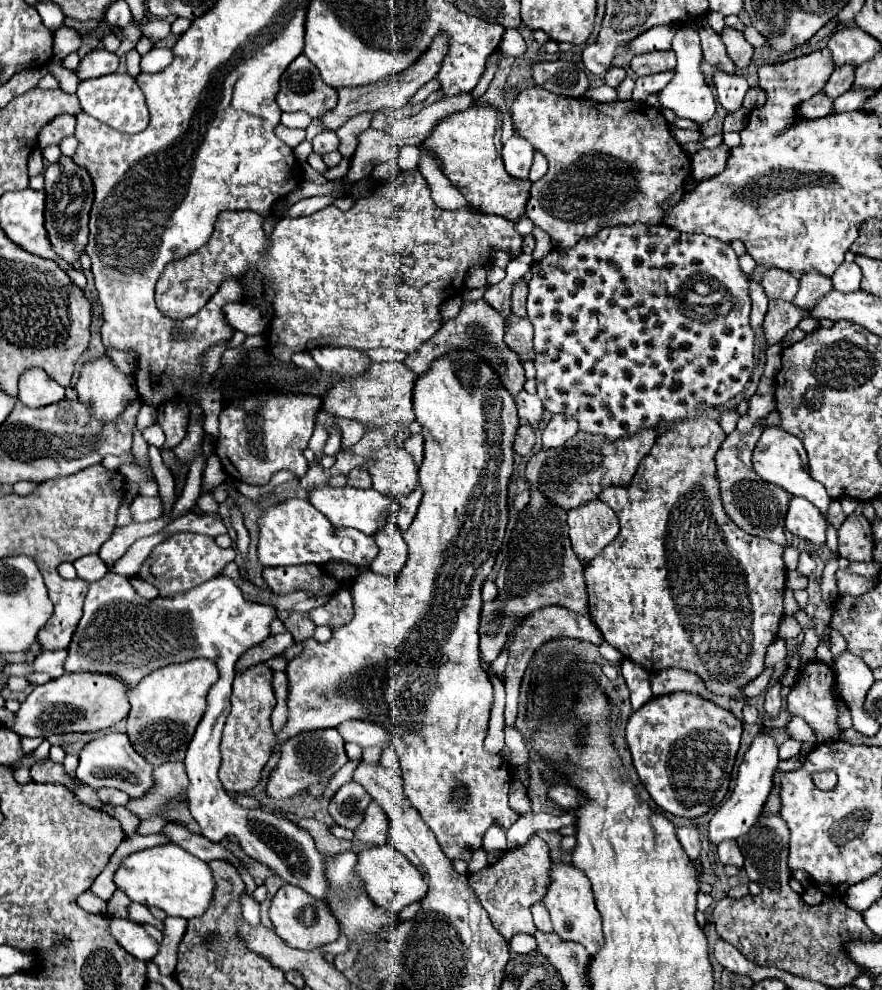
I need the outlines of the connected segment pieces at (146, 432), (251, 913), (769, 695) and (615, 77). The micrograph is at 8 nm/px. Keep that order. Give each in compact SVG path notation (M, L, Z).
M154 422L154 424L148 426L148 428L144 428L144 430L142 430L142 438L146 440L148 446L162 448L162 444L164 444L164 432L162 432L162 428L160 428L158 422Z
M244 890L244 896L240 896L240 902L242 902L242 914L244 914L244 918L250 924L258 924L260 922L260 918L258 918L260 906L254 902L254 898L246 890Z
M774 684L772 688L768 688L766 692L766 702L764 702L764 708L766 708L766 714L768 718L776 718L780 712L782 712L782 696L780 696L780 684Z
M610 68L610 70L606 72L606 76L604 76L604 82L606 82L610 88L618 88L624 78L626 78L624 68Z

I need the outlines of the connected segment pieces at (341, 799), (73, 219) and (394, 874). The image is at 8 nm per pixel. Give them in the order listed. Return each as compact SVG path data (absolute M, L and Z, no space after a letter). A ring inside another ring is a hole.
M348 782L344 784L328 804L328 812L338 826L354 830L364 820L364 810L372 802L372 796L358 784Z
M62 156L58 164L50 164L46 168L46 230L50 242L58 256L62 256L68 264L74 264L86 248L88 242L88 214L94 202L94 188L88 172L78 168L72 158Z
M390 844L384 846L372 846L366 848L358 854L358 864L354 870L354 876L362 882L362 890L366 892L366 896L380 908L384 908L390 916L400 916L400 912L424 898L424 894L428 892L426 882L422 880L422 874L414 868L414 864L410 864L410 860L406 860L406 856L402 856L400 852L394 852L394 848L390 848Z

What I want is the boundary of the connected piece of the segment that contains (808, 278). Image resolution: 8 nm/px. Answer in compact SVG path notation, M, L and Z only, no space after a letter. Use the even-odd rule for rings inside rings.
M808 270L802 274L800 278L800 290L794 296L794 304L798 304L800 308L810 310L818 298L822 298L826 292L832 290L832 280L828 276L822 276L816 270Z

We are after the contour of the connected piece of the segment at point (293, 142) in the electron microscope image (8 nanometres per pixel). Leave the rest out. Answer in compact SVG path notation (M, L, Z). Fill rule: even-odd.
M278 124L274 132L276 132L276 136L278 136L282 142L286 142L286 144L292 146L292 148L296 148L296 146L306 138L306 130L288 128L288 126L284 126L284 124Z

